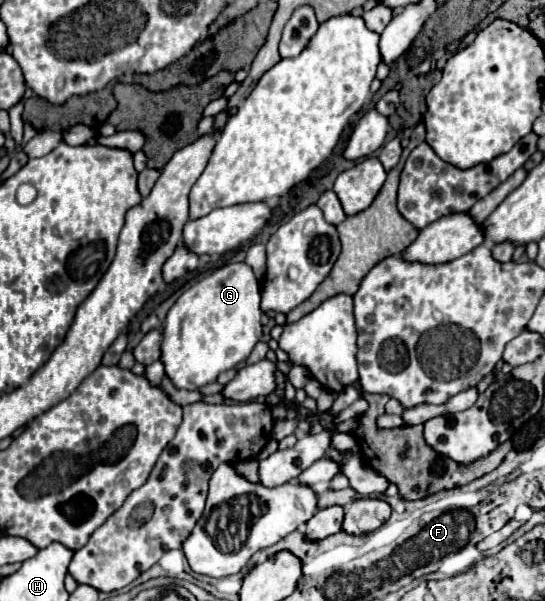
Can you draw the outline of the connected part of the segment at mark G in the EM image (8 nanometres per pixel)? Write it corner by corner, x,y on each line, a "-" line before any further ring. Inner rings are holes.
230,263
190,287
180,295
164,321
162,363
166,375
180,389
198,389
214,383
218,373
234,369
248,359
250,351
262,337
260,285
252,267
-
204,317
222,317
204,327

